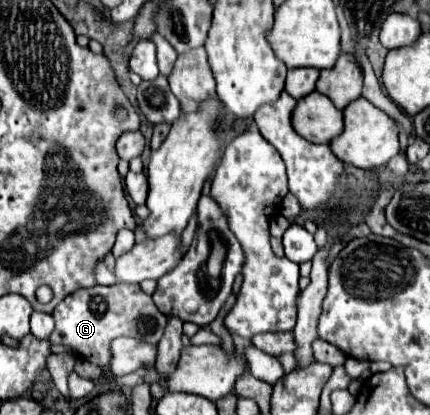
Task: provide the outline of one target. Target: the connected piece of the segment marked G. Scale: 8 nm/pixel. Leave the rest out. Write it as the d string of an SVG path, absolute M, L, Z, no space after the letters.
M115 283L109 287L93 285L87 289L77 289L55 307L53 319L55 319L55 331L51 333L49 341L61 341L79 359L99 367L109 367L111 361L109 345L113 339L127 335L157 345L167 327L167 315L163 315L155 307L153 299L145 295L139 285L123 285L123 283Z

